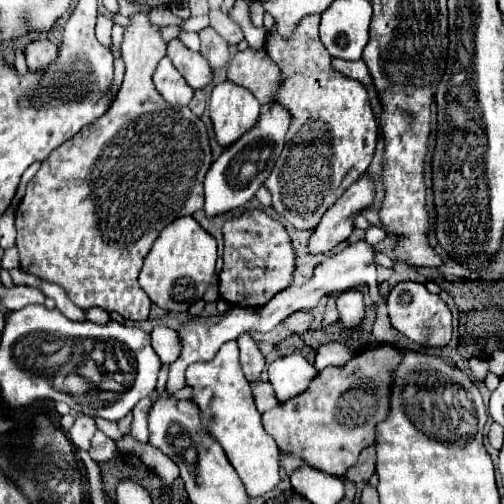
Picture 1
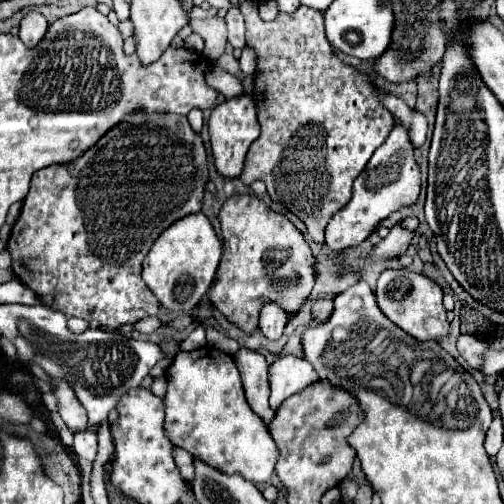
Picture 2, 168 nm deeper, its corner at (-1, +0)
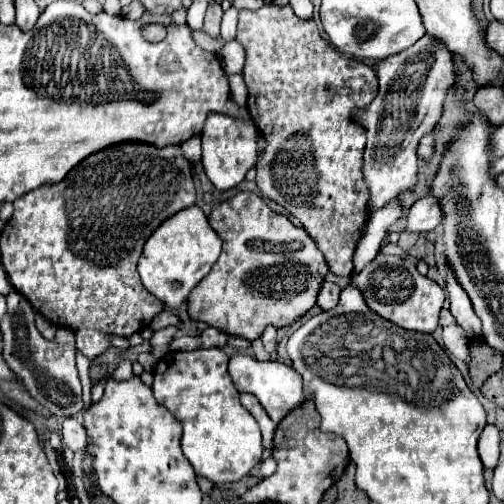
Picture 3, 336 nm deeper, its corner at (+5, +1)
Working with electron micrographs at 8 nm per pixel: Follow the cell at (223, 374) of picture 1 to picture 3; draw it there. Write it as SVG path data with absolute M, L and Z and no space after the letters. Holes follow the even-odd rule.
M221 349L171 351L155 367L153 395L183 427L181 449L197 475L223 485L243 479L261 463L263 445L257 421L239 403L239 391L227 371L229 357Z

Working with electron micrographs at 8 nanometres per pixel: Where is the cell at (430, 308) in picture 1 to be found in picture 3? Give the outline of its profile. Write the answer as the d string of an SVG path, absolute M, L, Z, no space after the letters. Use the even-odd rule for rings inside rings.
M377 255L353 279L353 283L361 289L369 309L381 315L383 319L403 329L411 329L419 333L433 333L439 327L439 311L445 301L445 291L435 281L421 275L415 269L415 263L395 255Z

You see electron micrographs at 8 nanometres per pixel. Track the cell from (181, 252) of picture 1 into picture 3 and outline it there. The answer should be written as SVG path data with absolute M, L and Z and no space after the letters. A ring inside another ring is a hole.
M193 205L167 219L145 243L143 257L139 259L139 277L143 287L149 289L167 307L177 309L187 301L191 289L213 269L221 253L221 237L211 229L205 213Z

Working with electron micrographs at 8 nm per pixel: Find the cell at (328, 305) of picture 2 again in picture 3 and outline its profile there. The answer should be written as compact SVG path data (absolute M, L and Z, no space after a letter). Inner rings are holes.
M323 283L321 291L319 291L319 297L317 297L317 305L323 311L333 309L337 305L337 301L339 301L339 291L341 291L339 285L335 285L335 283Z

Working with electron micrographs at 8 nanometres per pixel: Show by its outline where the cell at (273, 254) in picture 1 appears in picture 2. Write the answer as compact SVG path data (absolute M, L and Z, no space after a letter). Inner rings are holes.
M251 194L231 196L219 212L219 222L223 256L213 288L207 292L219 314L245 334L253 334L259 328L259 312L269 302L275 302L287 314L299 312L315 286L317 260L295 224ZM283 234L287 234L287 240Z

